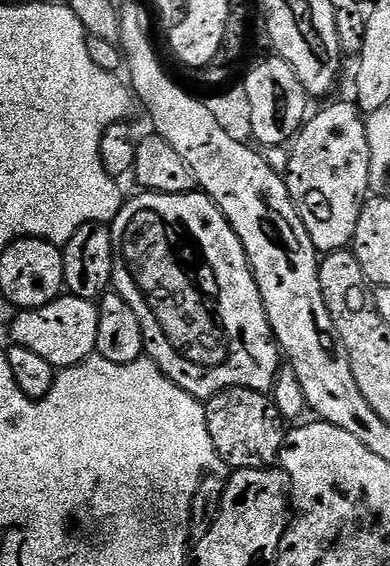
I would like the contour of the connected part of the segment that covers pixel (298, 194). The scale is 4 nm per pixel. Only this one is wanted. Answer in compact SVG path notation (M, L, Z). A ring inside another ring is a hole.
M354 101L335 102L314 114L315 111L304 121L293 139L291 159L287 162L287 170L285 169L285 181L289 196L309 232L309 240L313 240L316 251L324 255L348 249L355 241L357 220L371 190L369 136L364 115Z

